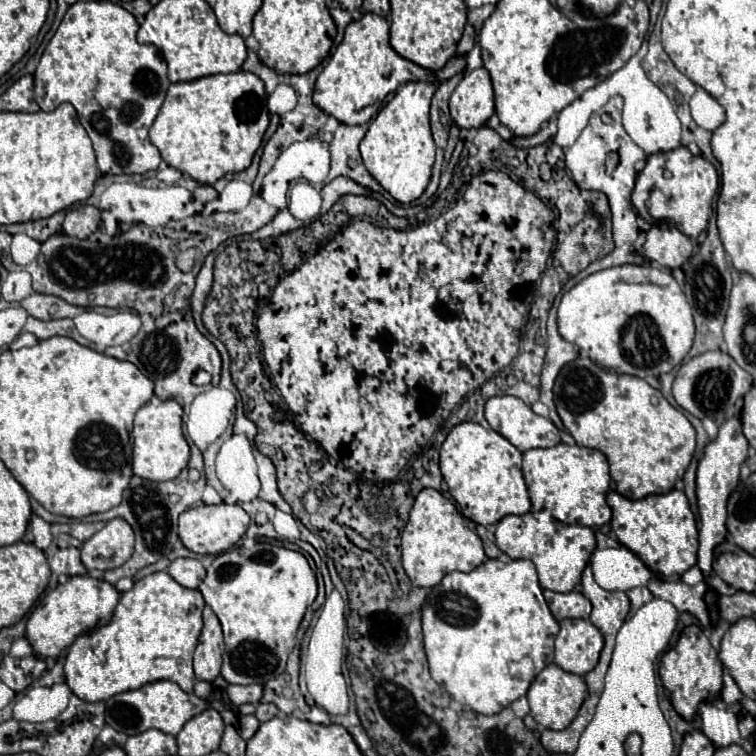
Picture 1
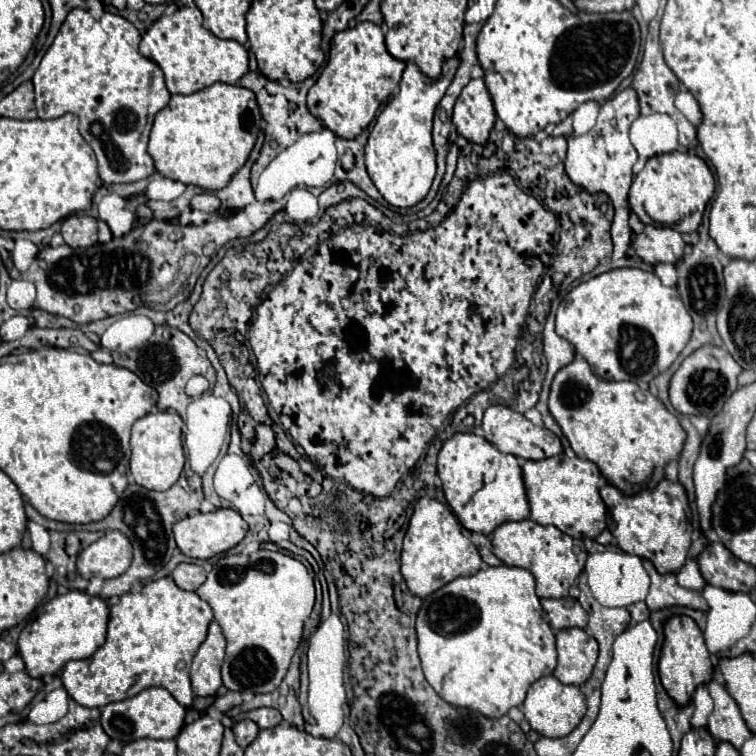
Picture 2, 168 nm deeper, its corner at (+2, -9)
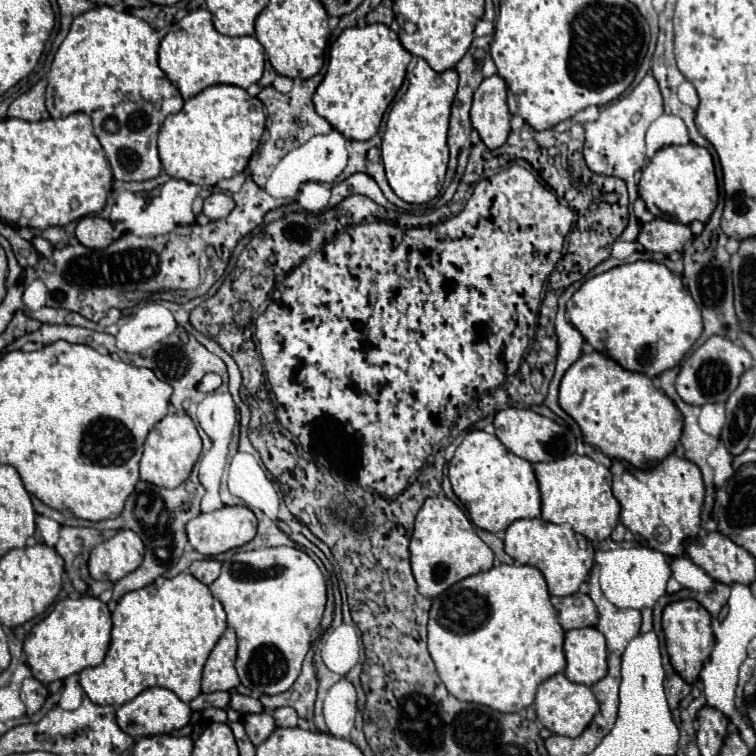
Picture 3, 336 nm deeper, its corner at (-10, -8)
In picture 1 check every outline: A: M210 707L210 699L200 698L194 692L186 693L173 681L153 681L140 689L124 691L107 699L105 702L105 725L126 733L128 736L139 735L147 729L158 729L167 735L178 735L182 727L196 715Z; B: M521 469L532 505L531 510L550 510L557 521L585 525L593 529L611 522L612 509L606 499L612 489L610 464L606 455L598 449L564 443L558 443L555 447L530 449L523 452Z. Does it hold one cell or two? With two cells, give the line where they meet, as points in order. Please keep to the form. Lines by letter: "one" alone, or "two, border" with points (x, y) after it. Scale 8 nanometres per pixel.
A: one
B: one

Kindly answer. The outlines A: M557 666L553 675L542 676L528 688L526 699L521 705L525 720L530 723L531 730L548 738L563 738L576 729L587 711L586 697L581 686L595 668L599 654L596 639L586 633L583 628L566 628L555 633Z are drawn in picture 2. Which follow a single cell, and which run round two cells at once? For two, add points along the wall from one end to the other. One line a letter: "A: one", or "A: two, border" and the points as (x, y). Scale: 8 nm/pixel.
A: two, border (552, 675), (563, 683), (580, 687)

